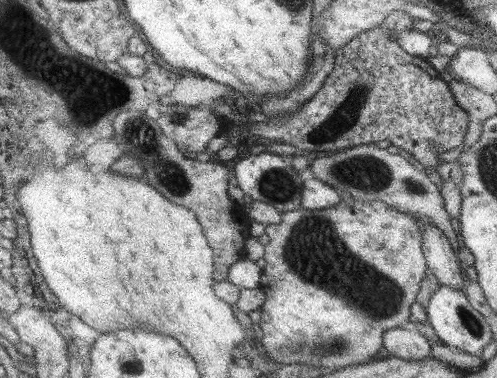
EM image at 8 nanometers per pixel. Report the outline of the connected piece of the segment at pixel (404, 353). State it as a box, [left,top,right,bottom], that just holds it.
[383,328,433,360]

